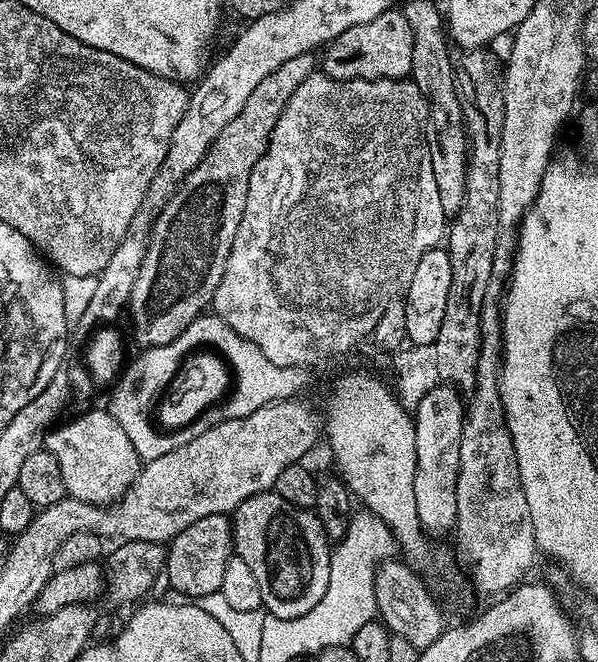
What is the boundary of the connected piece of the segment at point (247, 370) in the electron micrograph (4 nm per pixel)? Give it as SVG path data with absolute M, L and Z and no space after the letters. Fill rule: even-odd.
M201 314L197 320L190 322L186 330L182 330L184 335L184 348L176 348L175 342L170 342L172 348L164 352L168 360L160 364L160 368L144 368L144 376L152 372L152 376L168 376L174 378L174 374L180 369L180 361L188 355L189 352L195 352L204 346L215 346L215 348L224 348L228 356L232 356L232 364L236 364L236 372L240 372L240 390L237 397L227 407L220 408L219 411L204 414L204 420L200 420L200 429L202 431L210 430L216 424L221 424L224 420L233 420L234 418L246 418L254 414L262 406L272 404L275 400L291 400L301 395L304 386L308 382L309 373L303 368L279 368L258 350L258 346L251 344L249 340L244 340L222 318L215 314Z

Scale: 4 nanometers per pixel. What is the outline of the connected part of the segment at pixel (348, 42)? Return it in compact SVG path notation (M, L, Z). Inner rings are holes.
M393 10L370 18L370 22L358 22L350 30L342 30L338 38L323 49L322 71L335 80L398 80L412 75L414 62L414 34L403 11Z

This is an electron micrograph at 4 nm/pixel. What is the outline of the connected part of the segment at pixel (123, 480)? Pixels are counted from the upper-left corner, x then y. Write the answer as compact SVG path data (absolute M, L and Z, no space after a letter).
M103 407L76 416L69 424L64 423L57 423L44 437L44 448L50 454L54 454L54 458L58 458L58 470L62 470L65 493L71 499L81 500L87 504L101 506L113 504L124 495L142 467L140 455L134 450L130 438L126 438L126 430Z

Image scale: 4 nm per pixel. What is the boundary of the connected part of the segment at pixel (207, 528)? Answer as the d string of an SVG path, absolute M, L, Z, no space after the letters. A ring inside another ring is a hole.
M206 514L206 518L198 518L194 526L186 526L186 530L179 532L167 545L167 587L185 598L214 594L222 586L222 573L233 554L231 519L225 514Z

